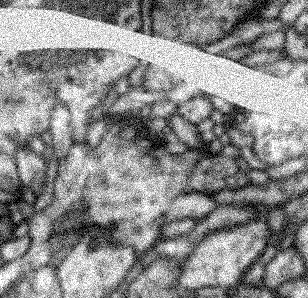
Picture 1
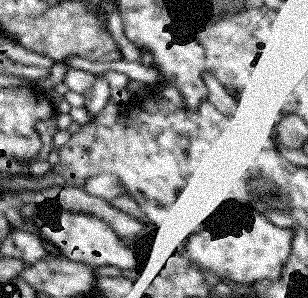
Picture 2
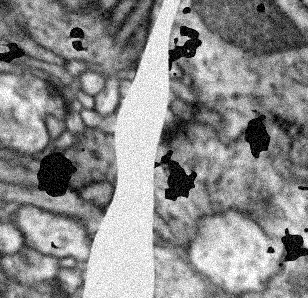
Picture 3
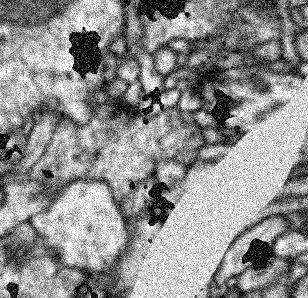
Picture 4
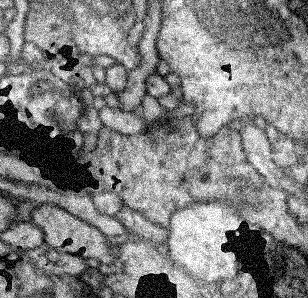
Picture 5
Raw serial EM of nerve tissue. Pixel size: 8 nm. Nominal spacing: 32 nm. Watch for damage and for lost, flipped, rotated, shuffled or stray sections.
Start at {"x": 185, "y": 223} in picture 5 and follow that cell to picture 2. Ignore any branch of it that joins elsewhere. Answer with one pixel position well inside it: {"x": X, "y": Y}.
{"x": 241, "y": 248}

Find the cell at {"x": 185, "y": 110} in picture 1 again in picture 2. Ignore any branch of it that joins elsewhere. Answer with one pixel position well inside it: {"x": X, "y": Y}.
{"x": 76, "y": 81}

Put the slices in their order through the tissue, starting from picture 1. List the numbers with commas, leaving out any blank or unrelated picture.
1, 2, 3, 4, 5

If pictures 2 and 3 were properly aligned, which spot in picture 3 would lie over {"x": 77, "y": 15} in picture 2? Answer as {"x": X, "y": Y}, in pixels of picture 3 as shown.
{"x": 99, "y": 23}

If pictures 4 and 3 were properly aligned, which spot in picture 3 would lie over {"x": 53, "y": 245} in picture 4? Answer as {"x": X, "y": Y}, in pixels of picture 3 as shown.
{"x": 265, "y": 272}

